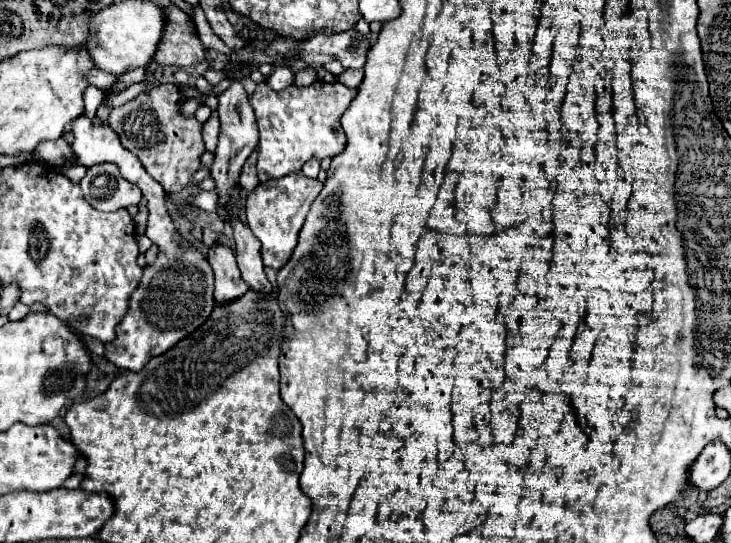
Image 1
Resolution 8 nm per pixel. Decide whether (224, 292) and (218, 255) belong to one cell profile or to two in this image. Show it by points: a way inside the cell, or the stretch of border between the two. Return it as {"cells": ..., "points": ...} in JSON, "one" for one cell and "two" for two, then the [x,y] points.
{"cells":"one","points":[[220,274]]}

